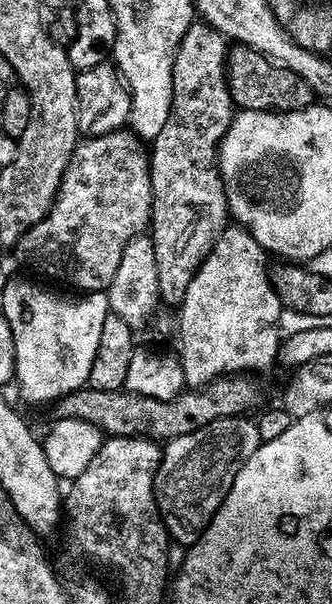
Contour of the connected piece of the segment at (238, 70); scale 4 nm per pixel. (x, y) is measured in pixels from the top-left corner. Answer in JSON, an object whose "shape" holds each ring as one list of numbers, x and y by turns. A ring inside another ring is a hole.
{"shape":[[232,45,227,52,225,69,232,103,239,110,304,110,316,101,311,85,301,80,297,72,276,64,251,46]]}

